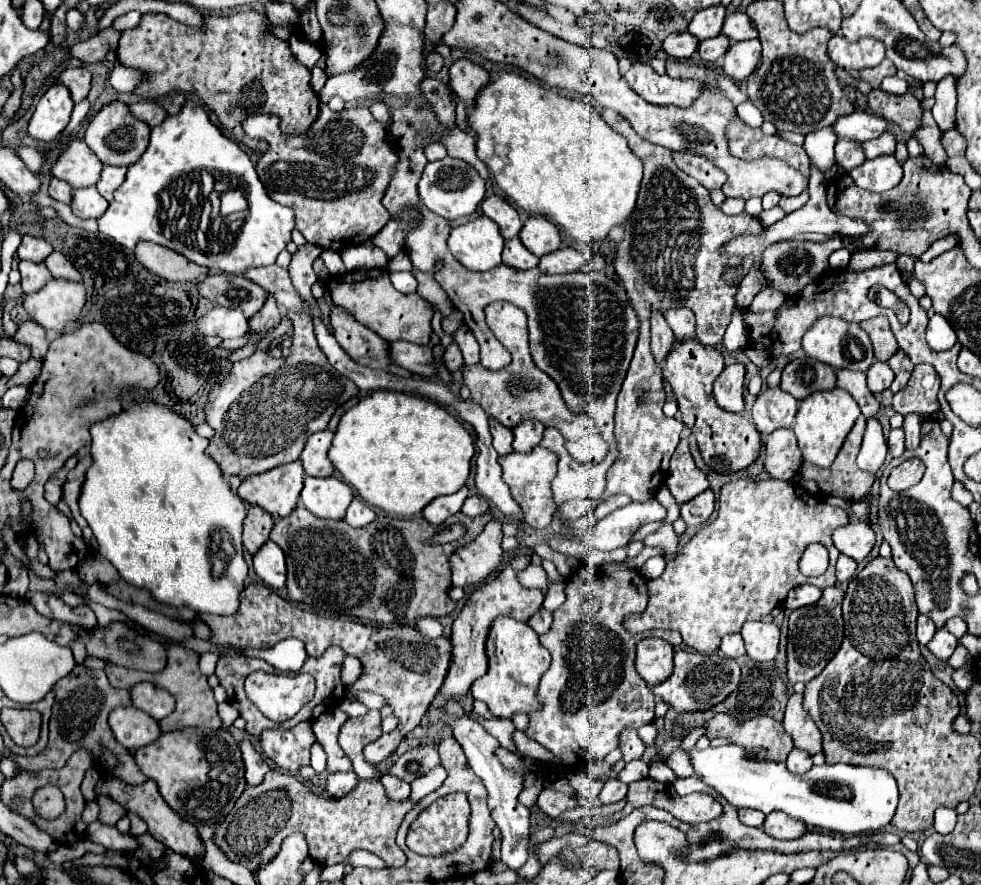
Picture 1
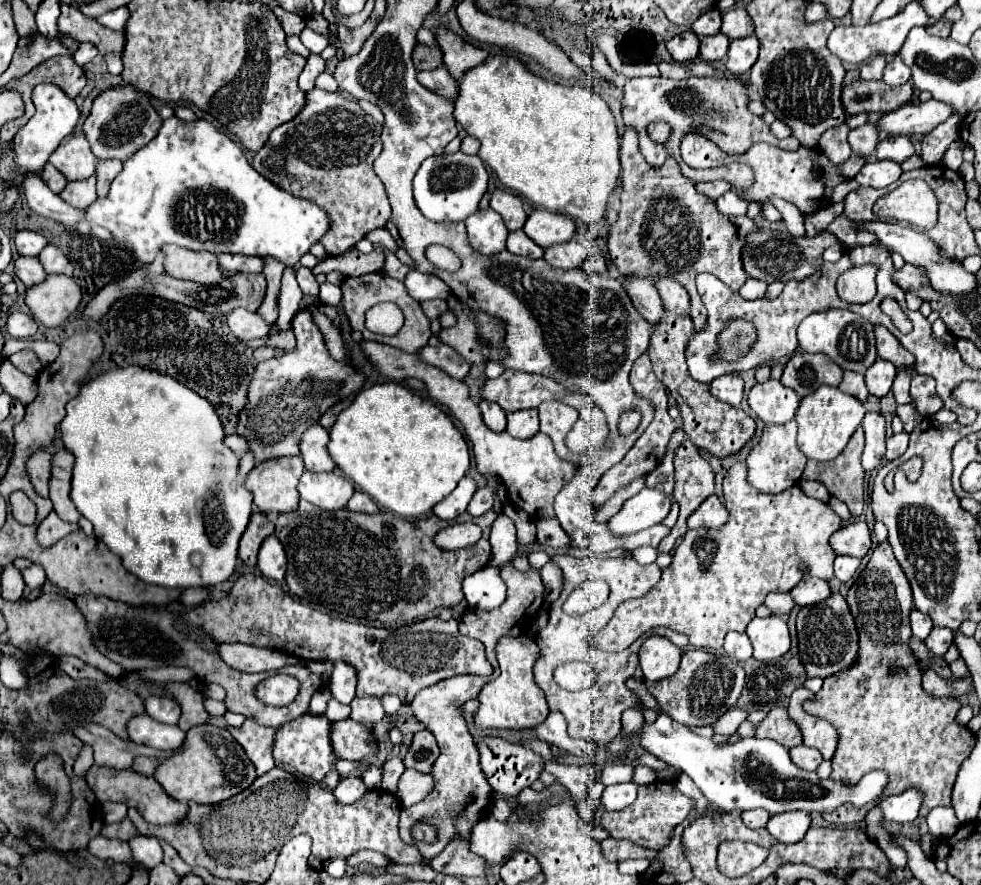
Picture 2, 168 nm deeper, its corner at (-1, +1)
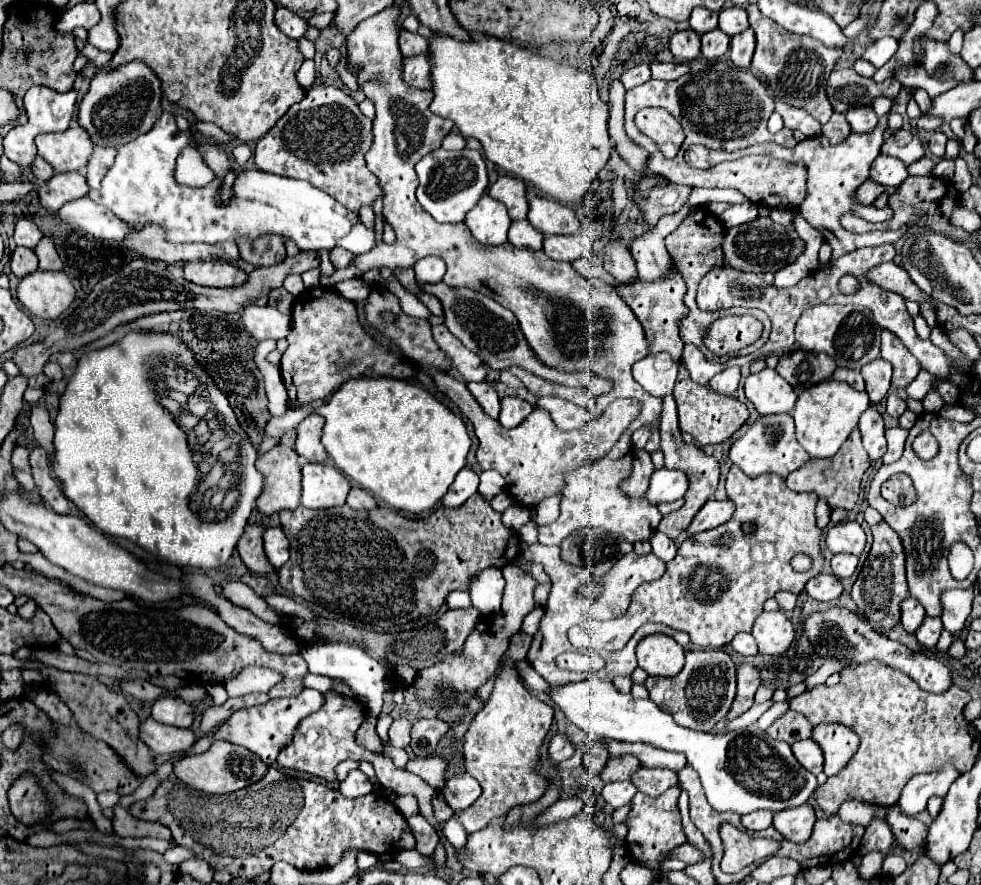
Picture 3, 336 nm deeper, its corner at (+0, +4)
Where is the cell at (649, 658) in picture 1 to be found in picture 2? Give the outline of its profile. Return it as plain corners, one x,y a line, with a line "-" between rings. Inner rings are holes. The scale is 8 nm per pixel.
650,635
644,639
640,647
640,667
644,673
644,679
648,683
672,677
678,671
682,649
676,647
670,639
660,635

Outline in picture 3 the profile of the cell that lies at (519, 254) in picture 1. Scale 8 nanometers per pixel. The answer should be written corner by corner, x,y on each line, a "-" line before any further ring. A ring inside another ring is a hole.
519,220
519,222
511,222
509,242
517,248
539,250
543,246
543,234
535,230
529,220

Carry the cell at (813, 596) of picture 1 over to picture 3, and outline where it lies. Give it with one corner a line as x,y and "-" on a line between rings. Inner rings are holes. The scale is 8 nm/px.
817,574
815,578
811,578
805,586
805,592
815,598
815,600
823,600
823,602
829,602
829,600
835,600
841,596
843,592
843,586
839,582
839,578
835,578
833,574

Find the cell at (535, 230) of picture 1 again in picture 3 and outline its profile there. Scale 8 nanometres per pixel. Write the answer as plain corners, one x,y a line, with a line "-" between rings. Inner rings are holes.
533,198
529,202
529,222
547,234
575,234
579,230
579,220
575,212
551,198

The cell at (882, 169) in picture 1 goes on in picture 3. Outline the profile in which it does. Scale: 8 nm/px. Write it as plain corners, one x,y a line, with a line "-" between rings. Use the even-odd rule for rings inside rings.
879,154
871,166
871,180
883,186
901,186
907,178
907,166
897,158

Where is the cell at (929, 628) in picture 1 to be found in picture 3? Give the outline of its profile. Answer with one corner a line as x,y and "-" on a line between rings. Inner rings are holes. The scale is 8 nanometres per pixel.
911,596
905,598
901,604
901,624
903,624
905,632
915,634
915,630
923,622
923,618
925,618
925,608
921,606
921,602
911,598

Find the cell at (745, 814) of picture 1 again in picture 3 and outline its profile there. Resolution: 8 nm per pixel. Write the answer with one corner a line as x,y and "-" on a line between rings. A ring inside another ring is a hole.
757,810
757,812
741,816
741,822
751,832
765,830
765,828
769,828
773,824
773,812
771,810

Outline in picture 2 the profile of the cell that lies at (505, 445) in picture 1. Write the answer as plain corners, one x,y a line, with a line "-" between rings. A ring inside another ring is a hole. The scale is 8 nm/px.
480,401
478,407
482,411
482,419
488,425
488,429
492,429
496,433
506,431
506,413
500,409
500,405
496,405
492,401

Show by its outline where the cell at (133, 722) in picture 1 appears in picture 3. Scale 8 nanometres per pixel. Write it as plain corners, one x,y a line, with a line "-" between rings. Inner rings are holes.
153,718
141,724
141,738
153,750
153,754
175,754
189,750
195,744
195,734
185,728
165,726

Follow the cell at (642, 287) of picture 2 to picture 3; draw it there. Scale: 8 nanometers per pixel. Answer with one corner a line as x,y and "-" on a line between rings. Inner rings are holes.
607,242
603,252
605,252
603,266
611,276
615,276
623,284
637,280
635,260
631,258
629,248
623,242

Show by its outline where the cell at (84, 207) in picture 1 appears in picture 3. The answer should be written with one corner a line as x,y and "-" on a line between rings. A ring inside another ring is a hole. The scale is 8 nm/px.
79,172
57,174
49,182
41,184
39,204
49,212
57,212
63,204
83,198
87,194
87,190
89,190
89,186
85,182
85,176
81,176

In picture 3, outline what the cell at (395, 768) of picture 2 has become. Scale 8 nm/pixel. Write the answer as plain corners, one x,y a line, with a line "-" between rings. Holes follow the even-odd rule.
391,714
379,716
379,720
377,720
377,734
381,736
381,740
383,740
383,742
387,742
387,740
389,740
389,734
387,734
387,730
389,730
389,726
391,726
391,722
393,722

